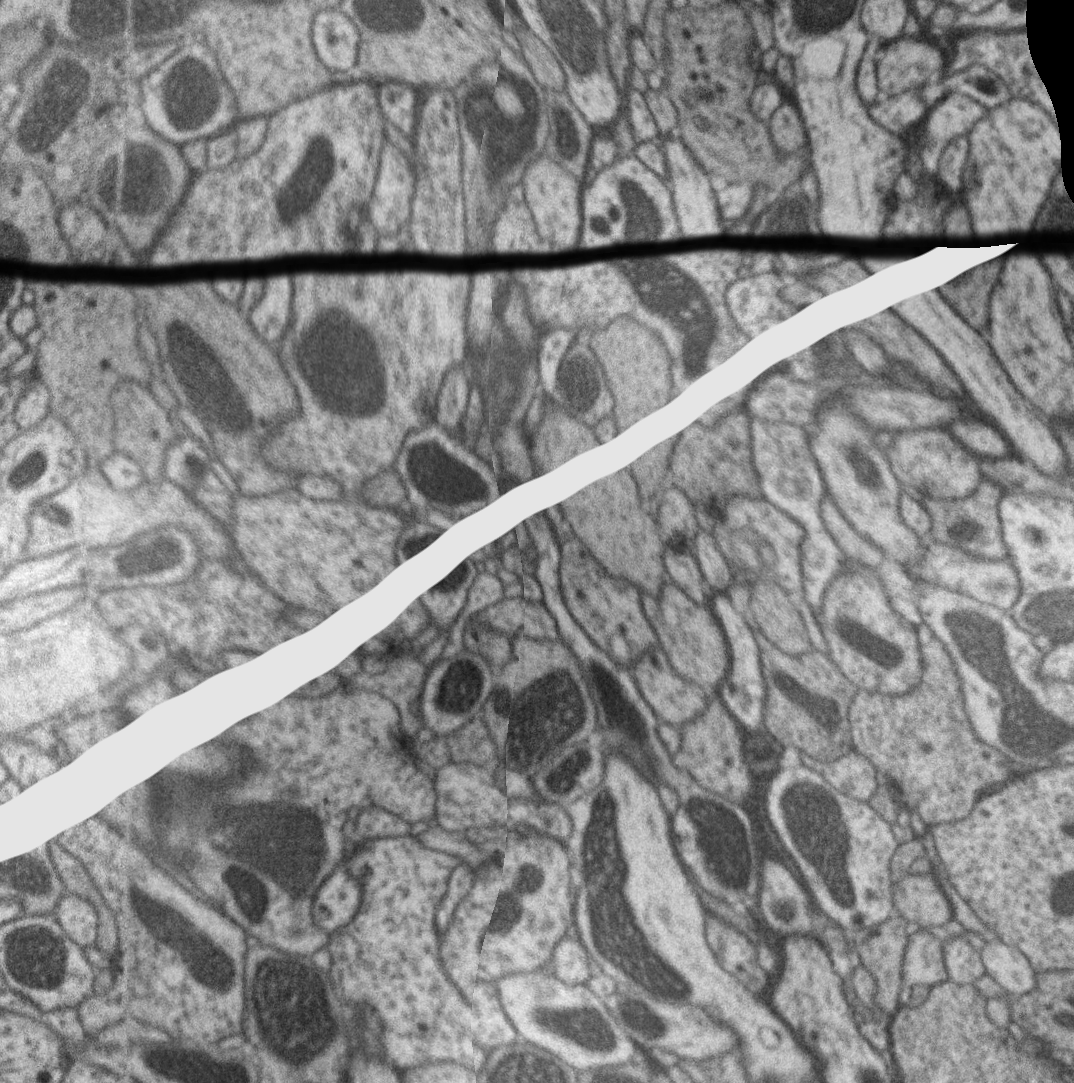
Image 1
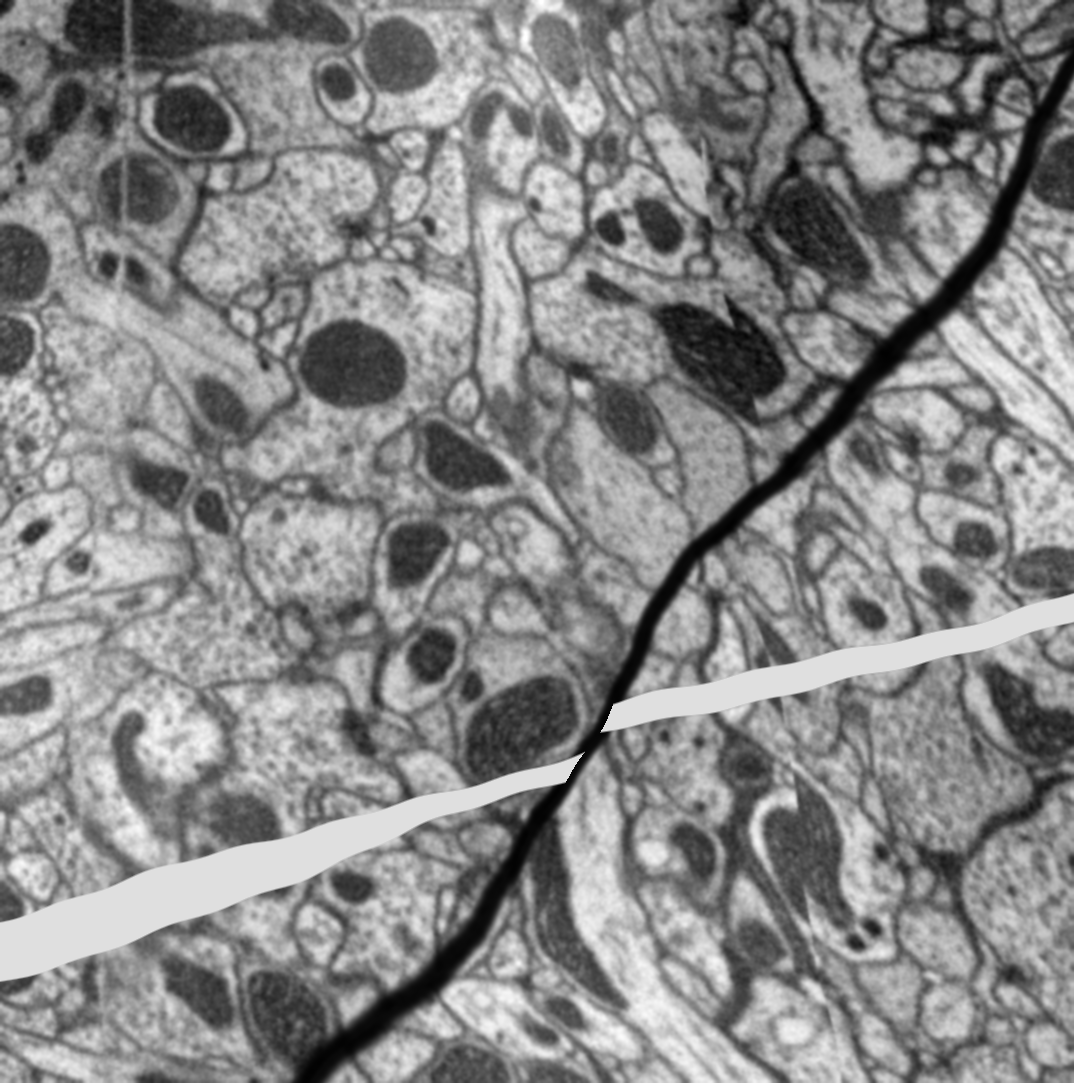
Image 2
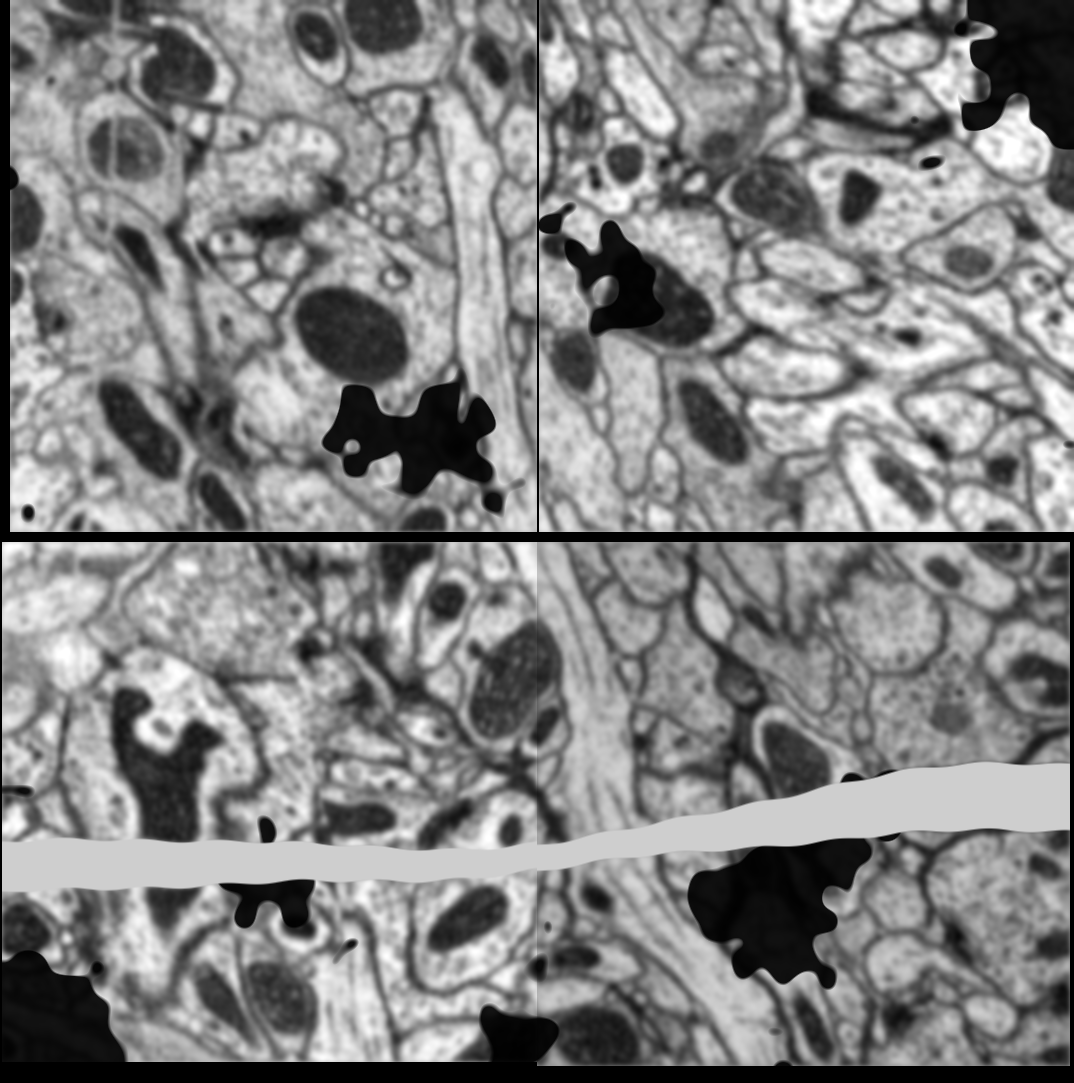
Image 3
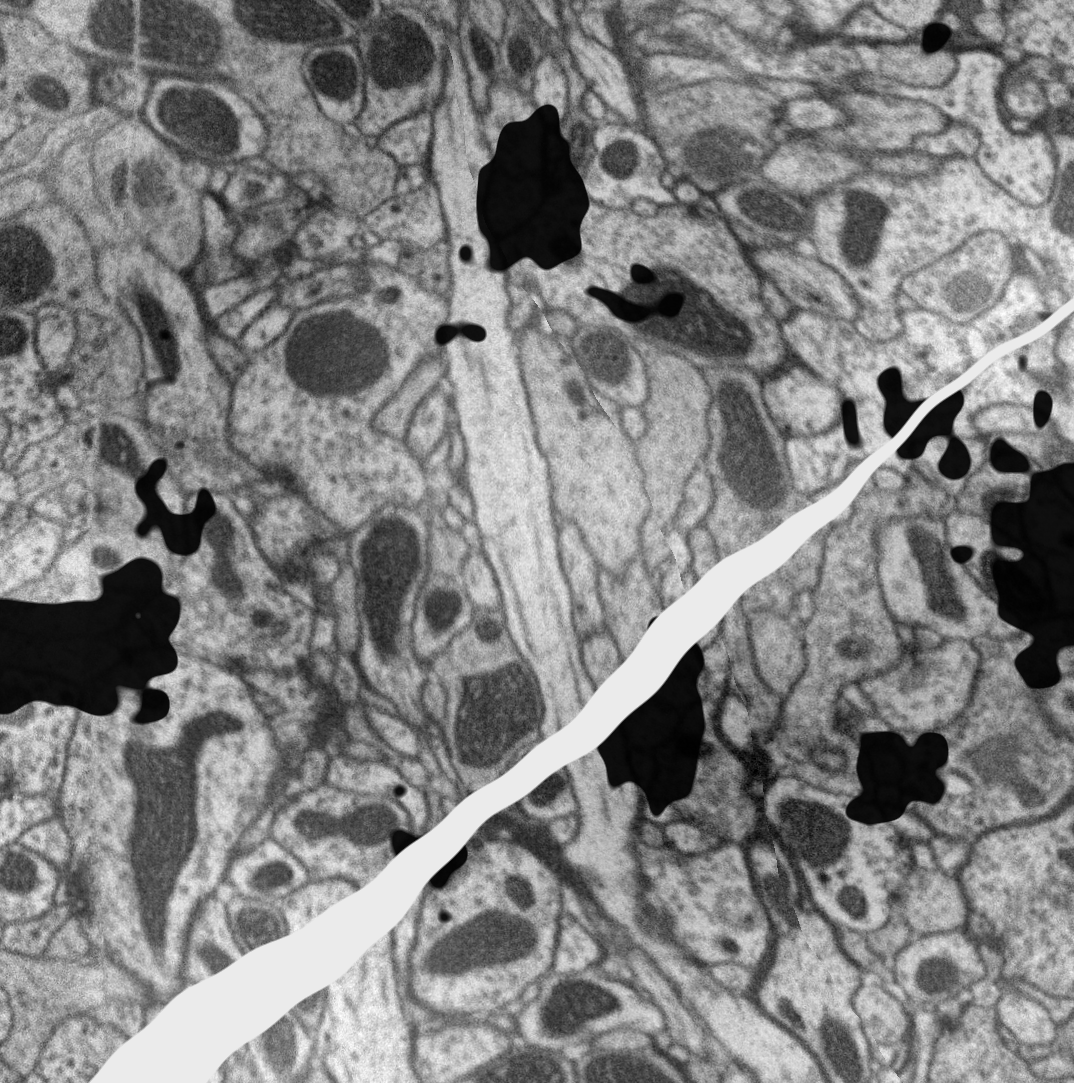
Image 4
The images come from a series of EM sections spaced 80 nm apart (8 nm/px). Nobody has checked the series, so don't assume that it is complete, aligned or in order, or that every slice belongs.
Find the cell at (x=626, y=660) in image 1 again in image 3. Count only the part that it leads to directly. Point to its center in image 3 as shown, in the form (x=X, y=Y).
(x=588, y=552)

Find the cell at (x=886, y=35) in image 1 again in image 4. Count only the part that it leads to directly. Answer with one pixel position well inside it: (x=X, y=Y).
(x=908, y=3)

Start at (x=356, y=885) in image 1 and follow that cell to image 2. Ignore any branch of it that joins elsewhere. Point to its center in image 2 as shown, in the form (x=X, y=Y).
(x=321, y=932)

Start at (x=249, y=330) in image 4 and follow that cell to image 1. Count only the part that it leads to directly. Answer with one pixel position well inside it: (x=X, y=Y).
(x=273, y=314)

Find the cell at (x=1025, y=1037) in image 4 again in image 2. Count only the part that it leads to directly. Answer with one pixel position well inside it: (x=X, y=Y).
(x=1047, y=1044)

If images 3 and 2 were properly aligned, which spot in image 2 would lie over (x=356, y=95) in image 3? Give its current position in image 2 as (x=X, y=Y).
(x=376, y=134)

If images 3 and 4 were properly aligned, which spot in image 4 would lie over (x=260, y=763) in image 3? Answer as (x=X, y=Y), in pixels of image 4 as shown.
(x=259, y=747)

